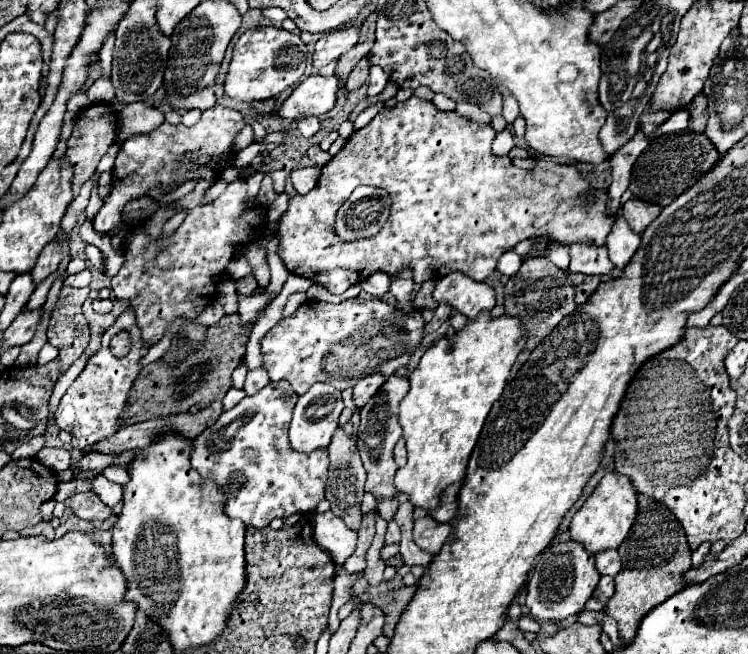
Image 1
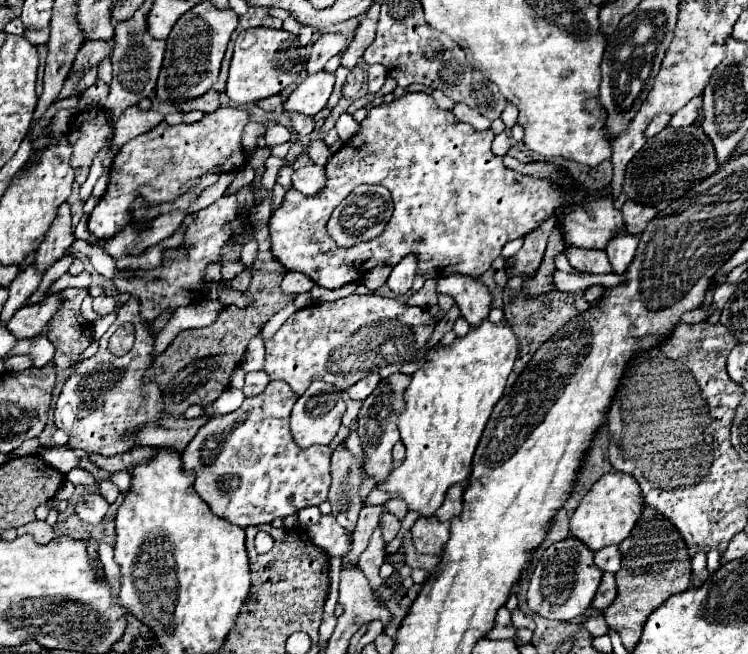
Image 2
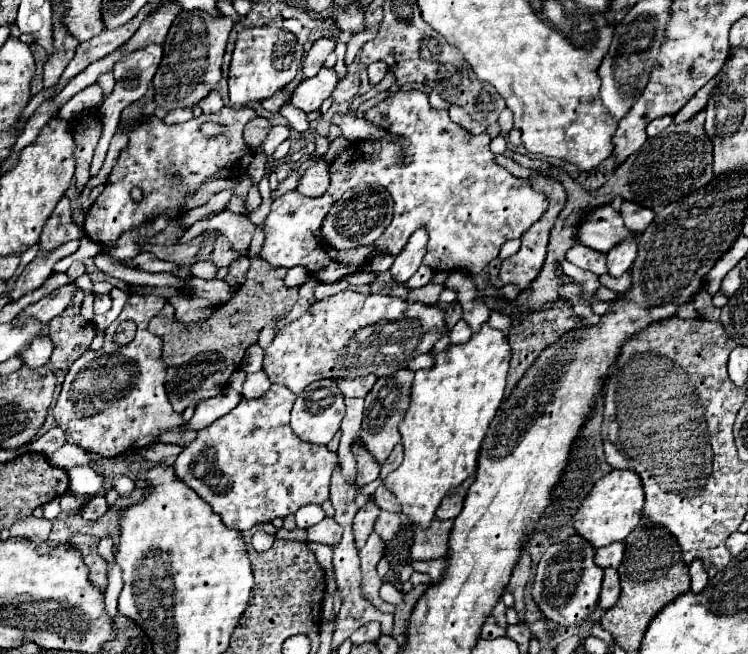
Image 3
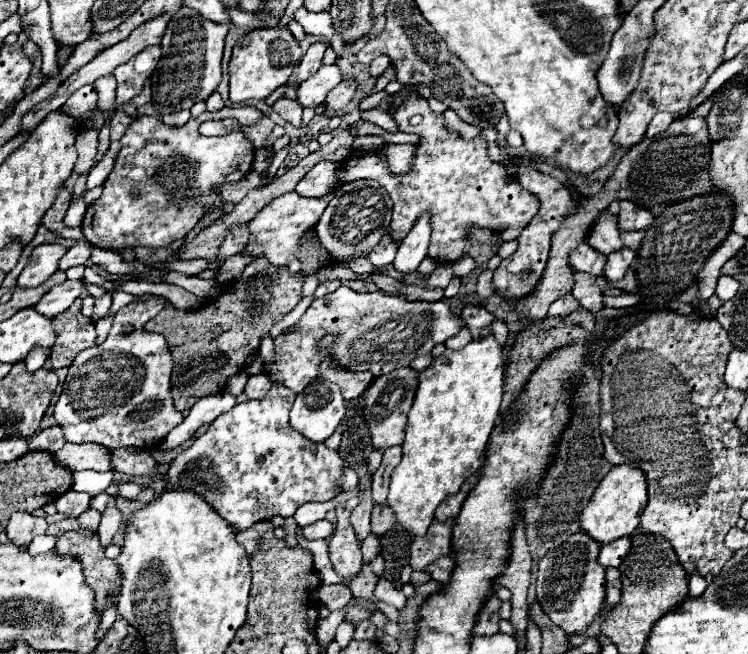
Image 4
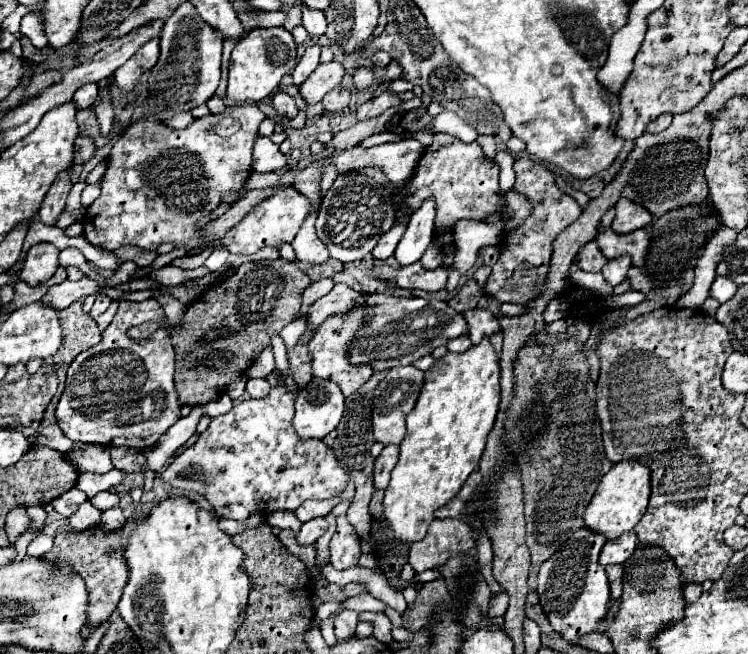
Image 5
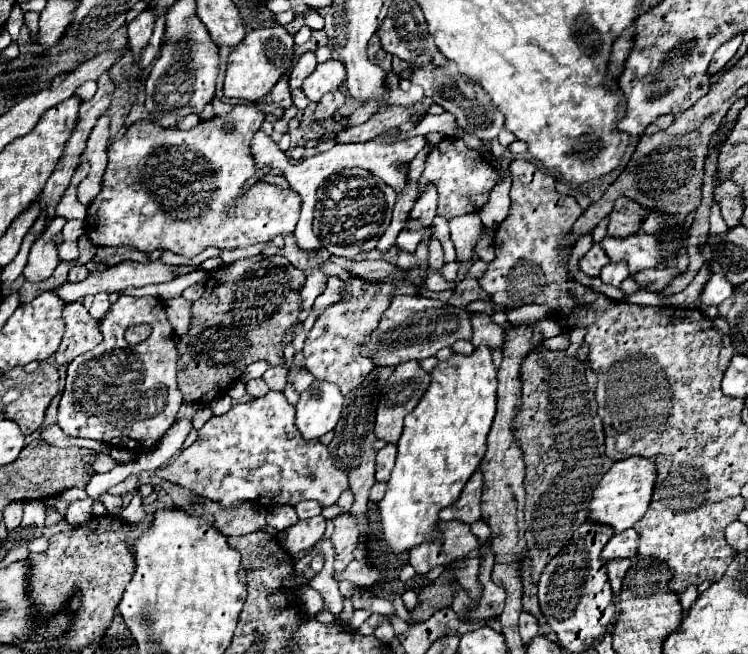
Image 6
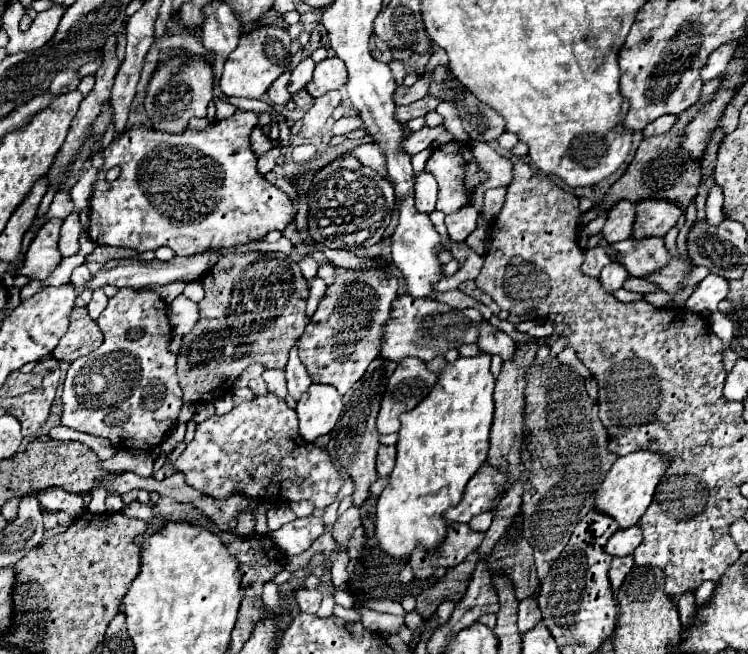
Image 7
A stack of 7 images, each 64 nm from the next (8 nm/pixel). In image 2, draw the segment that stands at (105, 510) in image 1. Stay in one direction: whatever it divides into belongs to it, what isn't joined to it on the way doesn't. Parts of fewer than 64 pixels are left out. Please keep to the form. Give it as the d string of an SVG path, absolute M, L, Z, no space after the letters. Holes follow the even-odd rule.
M92 492L92 494L84 494L78 498L76 502L76 514L84 520L84 522L90 522L90 524L96 524L100 522L106 512L108 512L108 502L106 498L102 498L100 494Z

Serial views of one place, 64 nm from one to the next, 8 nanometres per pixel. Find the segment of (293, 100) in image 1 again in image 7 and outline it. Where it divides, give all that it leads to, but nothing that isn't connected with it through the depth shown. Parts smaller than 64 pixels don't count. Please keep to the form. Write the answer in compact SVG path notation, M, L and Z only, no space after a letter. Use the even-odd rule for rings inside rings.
M334 56L334 58L326 58L316 64L314 78L306 84L306 90L310 92L310 96L318 98L330 90L338 90L346 82L348 82L348 76L346 76L344 62Z

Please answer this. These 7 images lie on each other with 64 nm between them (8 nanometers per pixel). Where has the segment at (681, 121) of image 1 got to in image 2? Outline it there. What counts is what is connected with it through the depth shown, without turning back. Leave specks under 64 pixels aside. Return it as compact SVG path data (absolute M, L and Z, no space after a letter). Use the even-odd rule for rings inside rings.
M694 96L690 100L690 104L686 104L680 112L676 112L670 120L670 126L678 128L678 126L686 126L686 124L692 124L696 120L696 116L700 114L700 108L702 108L702 96Z

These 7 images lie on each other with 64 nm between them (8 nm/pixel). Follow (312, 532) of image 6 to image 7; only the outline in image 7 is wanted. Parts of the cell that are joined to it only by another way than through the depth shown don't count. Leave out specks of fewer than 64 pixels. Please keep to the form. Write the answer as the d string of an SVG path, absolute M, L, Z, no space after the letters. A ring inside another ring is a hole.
M306 516L306 518L296 518L284 524L282 528L270 532L270 538L282 550L282 554L294 556L308 550L322 532L324 532L322 520Z

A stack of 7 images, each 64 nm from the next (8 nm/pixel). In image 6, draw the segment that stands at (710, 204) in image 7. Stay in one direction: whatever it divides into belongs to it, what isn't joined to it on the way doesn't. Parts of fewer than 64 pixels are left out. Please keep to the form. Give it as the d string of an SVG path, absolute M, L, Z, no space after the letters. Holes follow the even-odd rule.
M712 202L712 208L710 208L710 232L712 234L724 234L724 232L728 232L728 226L724 224L724 220L720 216L718 202Z

